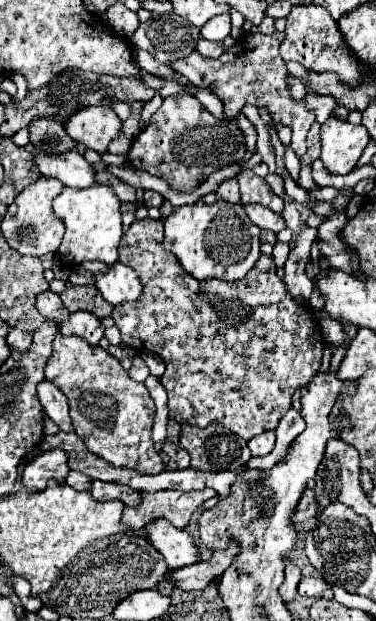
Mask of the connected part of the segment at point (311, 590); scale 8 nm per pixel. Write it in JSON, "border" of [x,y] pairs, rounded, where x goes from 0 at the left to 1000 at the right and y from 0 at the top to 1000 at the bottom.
{"border":[[[806,929],[795,936],[795,958],[811,958],[811,961],[843,961],[864,948],[875,948],[875,942],[859,932],[843,932],[843,929]]]}

